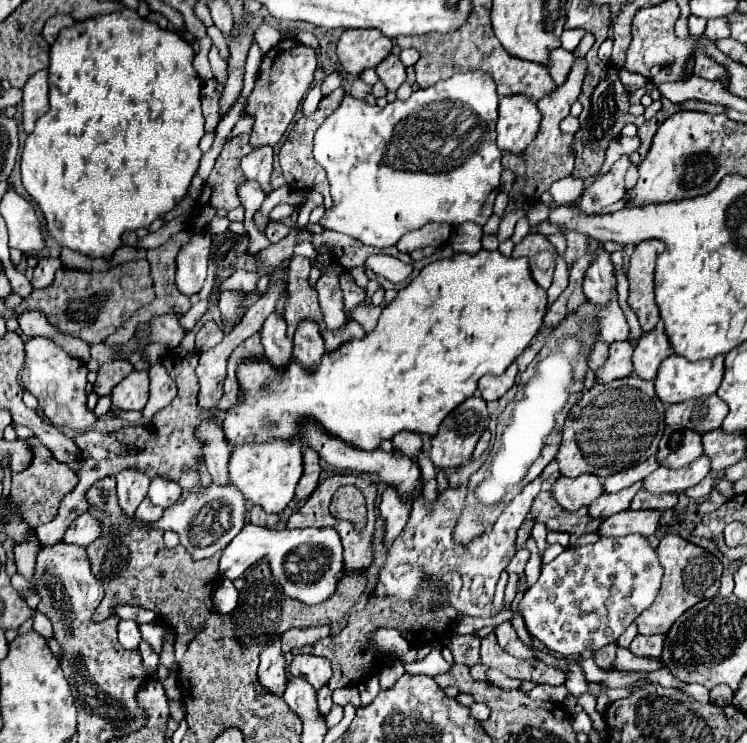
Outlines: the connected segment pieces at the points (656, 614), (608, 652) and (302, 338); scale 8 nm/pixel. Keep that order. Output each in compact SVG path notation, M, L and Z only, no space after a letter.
M666 534L660 540L660 546L656 548L660 564L664 568L664 578L662 578L662 588L654 600L654 604L642 612L636 618L638 634L652 636L652 634L666 634L670 626L676 622L678 616L682 616L688 608L698 604L704 598L712 598L718 592L720 586L720 576L722 576L722 564L716 556L712 556L708 550L694 546L680 538L678 534Z
M608 644L608 646L604 646L600 652L596 652L594 662L596 662L600 668L604 668L604 670L612 670L610 666L612 666L614 656L616 656L616 644Z
M300 322L296 326L296 334L292 338L292 344L294 344L292 356L304 368L316 366L320 362L322 354L326 354L324 338L322 338L316 322Z

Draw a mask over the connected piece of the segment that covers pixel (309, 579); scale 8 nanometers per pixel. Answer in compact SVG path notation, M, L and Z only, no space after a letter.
M246 524L242 532L224 548L220 558L220 574L228 580L238 580L246 568L260 558L270 558L272 574L278 582L286 582L286 594L308 604L320 604L330 598L342 576L342 544L332 528L296 528L296 530L270 530Z

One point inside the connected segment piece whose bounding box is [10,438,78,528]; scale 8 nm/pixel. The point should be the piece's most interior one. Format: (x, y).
(36, 493)

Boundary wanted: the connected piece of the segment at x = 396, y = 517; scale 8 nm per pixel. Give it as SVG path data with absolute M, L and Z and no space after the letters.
M388 486L382 494L380 502L380 514L386 520L386 546L392 544L392 540L402 532L410 518L410 502L408 498L400 496L396 488Z

